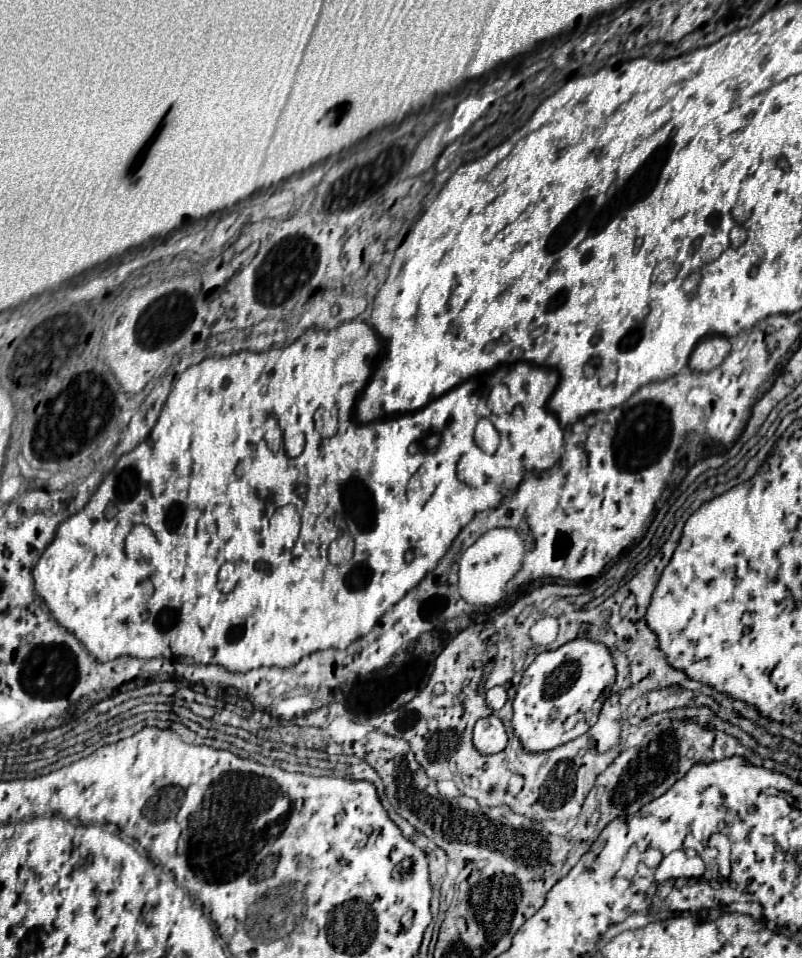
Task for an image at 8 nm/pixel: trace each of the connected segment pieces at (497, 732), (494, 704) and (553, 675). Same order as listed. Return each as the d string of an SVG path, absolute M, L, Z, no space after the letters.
M495 715L479 719L475 723L473 745L475 745L477 751L481 751L485 755L503 751L505 745L507 745L507 733L505 733L505 727L503 727L501 719L495 717Z
M493 687L493 689L487 691L487 705L489 705L493 711L501 709L501 707L505 705L505 701L507 701L507 691L505 691L503 687Z
M585 637L573 639L553 651L543 651L523 673L513 699L513 729L527 751L555 749L583 735L601 711L615 681L609 649Z

